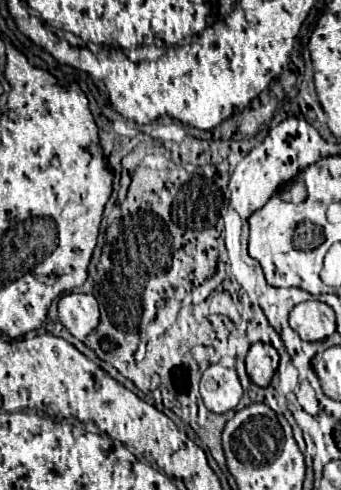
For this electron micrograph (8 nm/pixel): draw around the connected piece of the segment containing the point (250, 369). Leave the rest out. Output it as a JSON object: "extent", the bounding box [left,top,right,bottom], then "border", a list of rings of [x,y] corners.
{"extent":[246,342,278,386],"border":[[[256,342],[246,356],[246,372],[256,386],[268,386],[278,368],[278,352],[272,344]]]}

